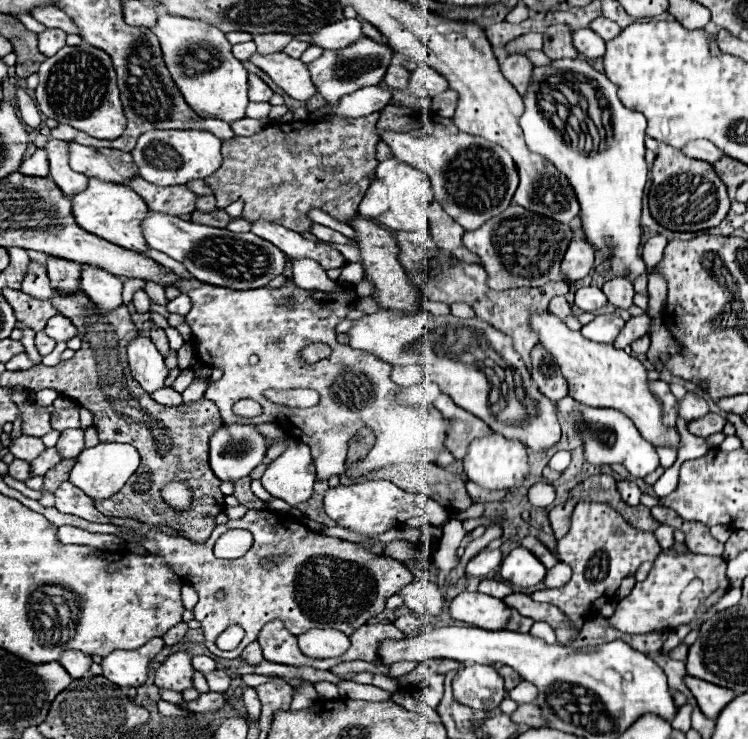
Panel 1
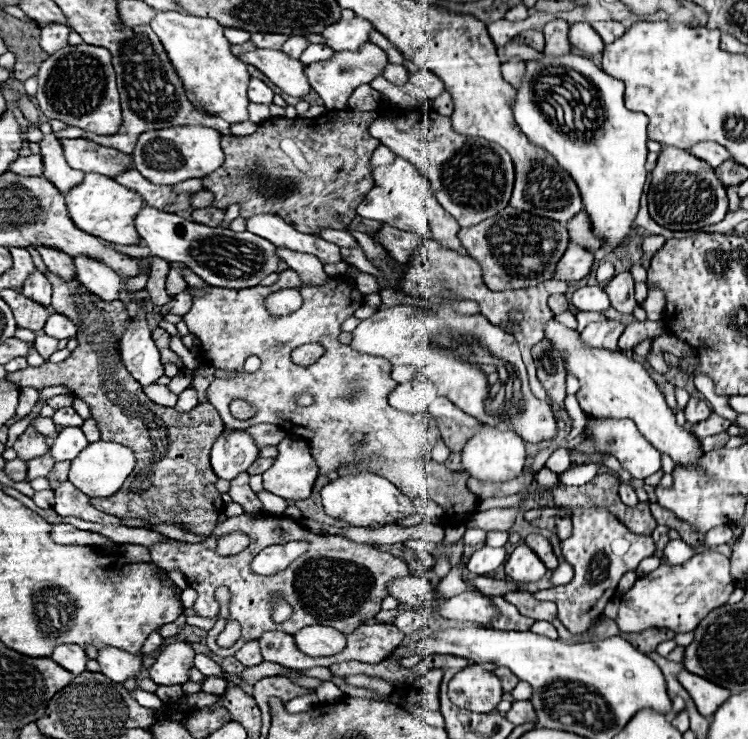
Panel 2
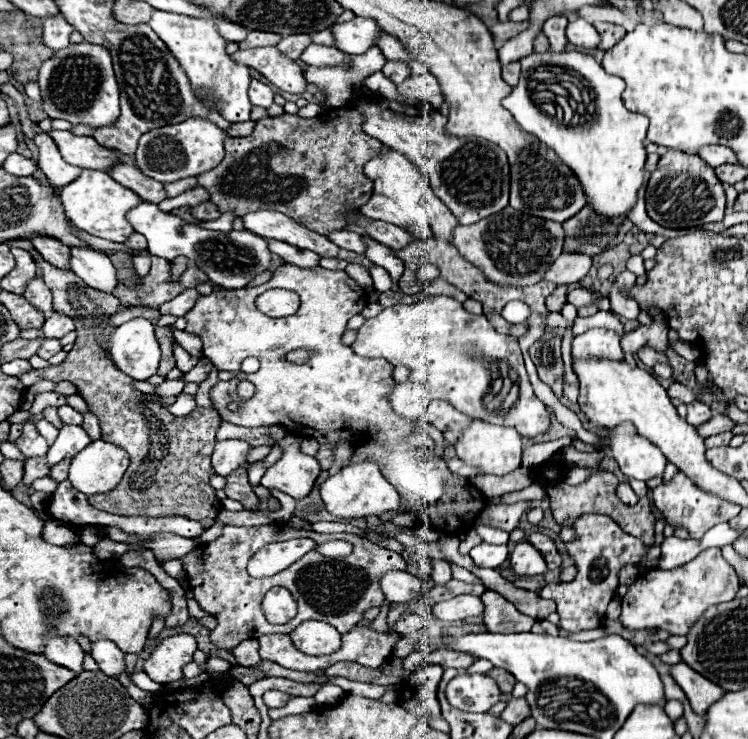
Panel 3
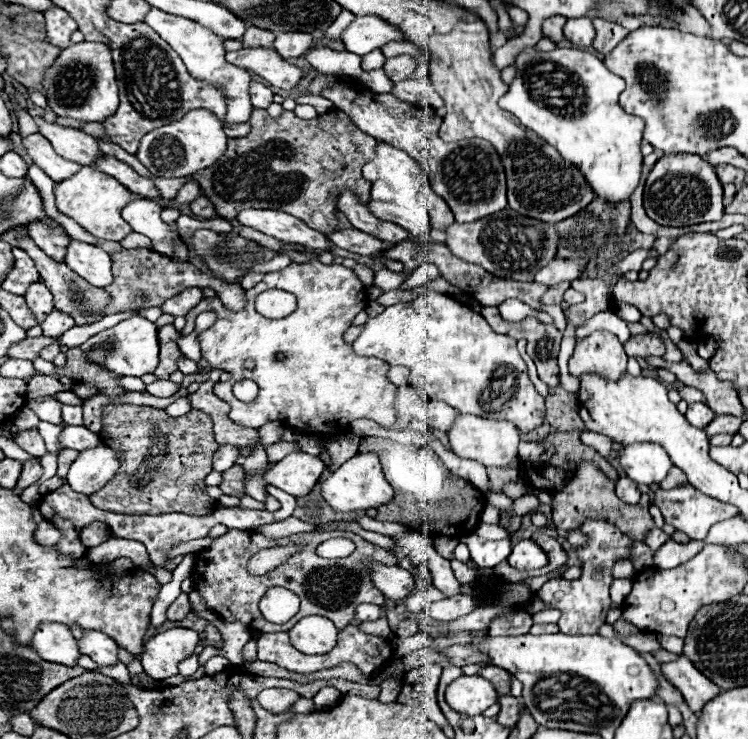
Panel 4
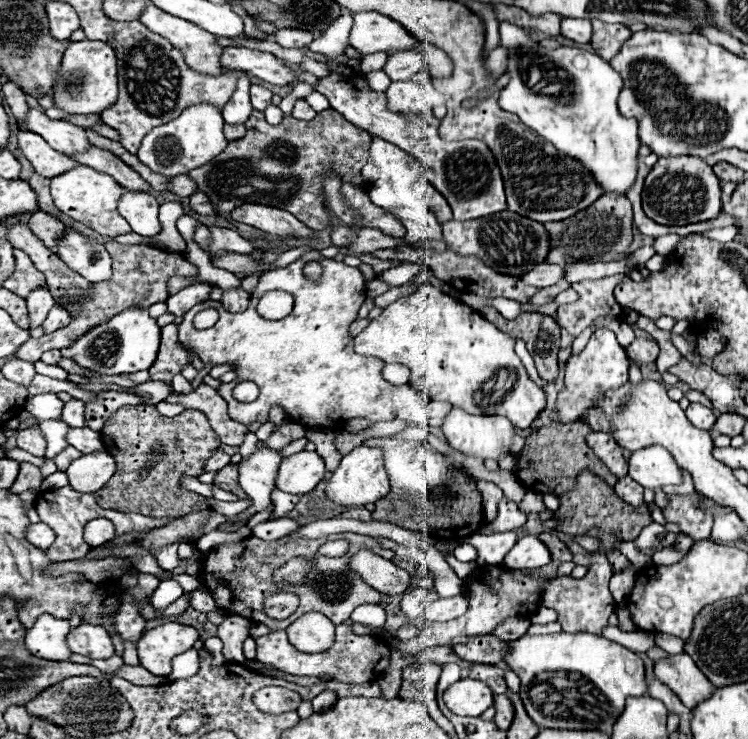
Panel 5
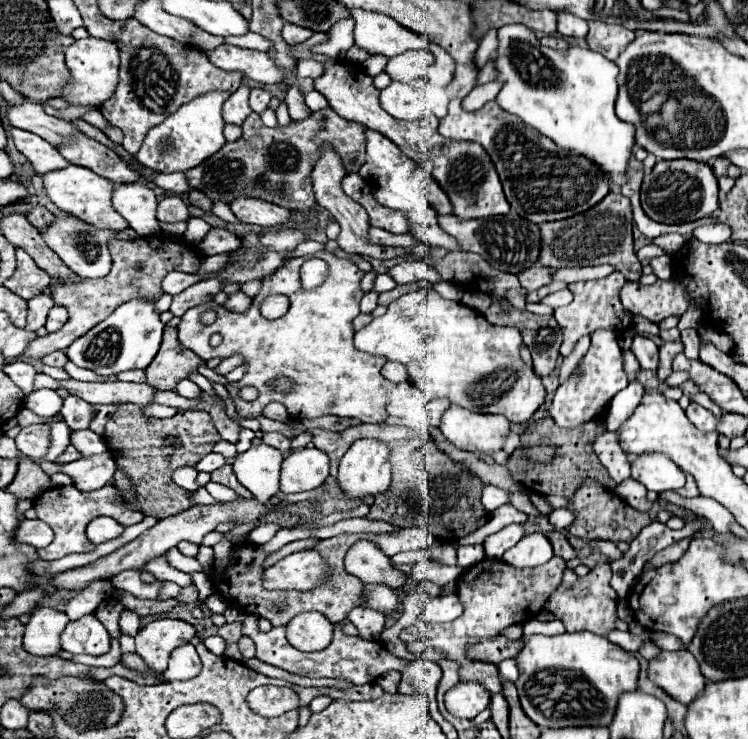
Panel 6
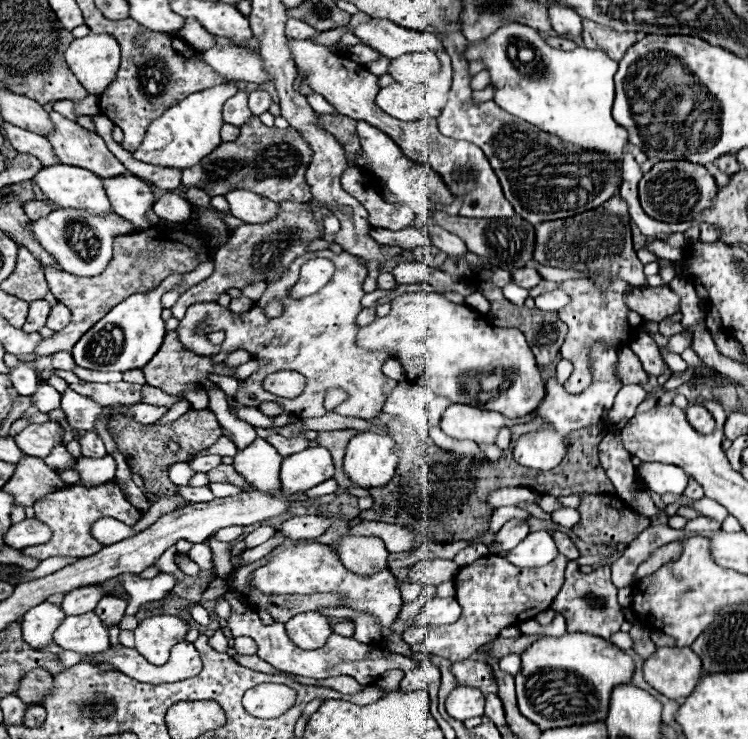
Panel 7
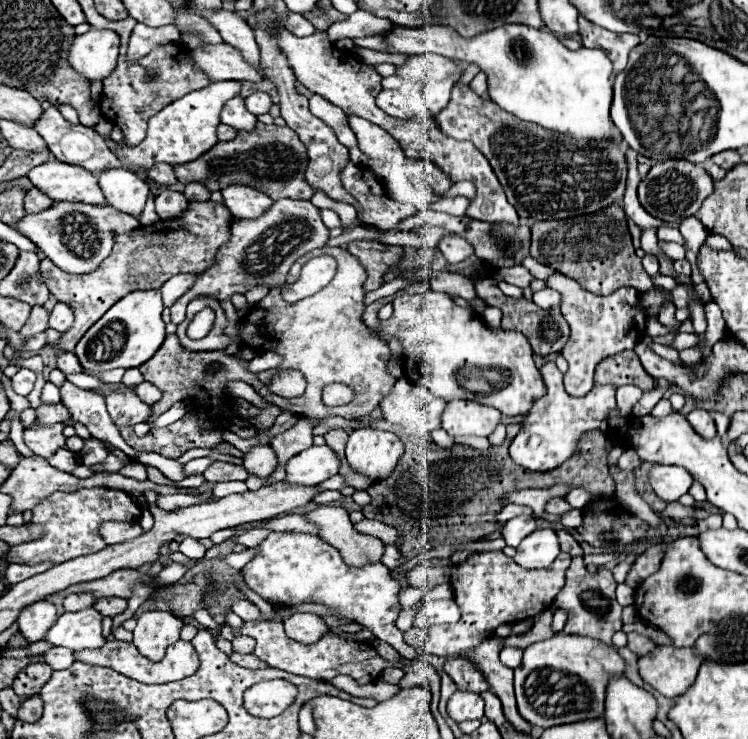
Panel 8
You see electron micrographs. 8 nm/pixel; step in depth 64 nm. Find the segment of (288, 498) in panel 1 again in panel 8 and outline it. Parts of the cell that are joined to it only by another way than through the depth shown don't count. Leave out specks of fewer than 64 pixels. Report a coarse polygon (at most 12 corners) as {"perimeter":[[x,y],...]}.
{"perimeter":[[310,446],[290,458],[286,482],[320,484],[338,474],[330,446]]}

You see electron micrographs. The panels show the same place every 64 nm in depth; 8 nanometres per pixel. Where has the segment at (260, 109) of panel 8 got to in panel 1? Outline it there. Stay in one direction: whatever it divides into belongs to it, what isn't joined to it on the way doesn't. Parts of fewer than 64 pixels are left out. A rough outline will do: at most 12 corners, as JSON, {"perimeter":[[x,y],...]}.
{"perimeter":[[250,74],[248,98],[270,102],[272,92],[256,74]]}

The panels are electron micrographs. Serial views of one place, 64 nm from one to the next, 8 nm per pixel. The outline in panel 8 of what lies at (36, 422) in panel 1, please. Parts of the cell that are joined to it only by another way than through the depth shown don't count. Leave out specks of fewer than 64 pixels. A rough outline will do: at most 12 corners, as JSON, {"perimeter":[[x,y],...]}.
{"perimeter":[[60,448],[48,460],[54,468],[74,472],[78,454]]}

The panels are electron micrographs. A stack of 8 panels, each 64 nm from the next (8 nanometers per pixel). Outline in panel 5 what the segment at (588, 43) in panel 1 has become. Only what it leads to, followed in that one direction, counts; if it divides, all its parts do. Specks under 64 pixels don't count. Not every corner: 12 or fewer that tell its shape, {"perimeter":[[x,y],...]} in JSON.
{"perimeter":[[562,18],[564,38],[588,44],[592,24],[586,18]]}

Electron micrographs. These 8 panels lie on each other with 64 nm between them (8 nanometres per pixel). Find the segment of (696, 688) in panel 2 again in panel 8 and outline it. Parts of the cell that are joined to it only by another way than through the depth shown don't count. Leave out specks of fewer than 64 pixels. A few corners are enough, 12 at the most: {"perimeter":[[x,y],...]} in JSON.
{"perimeter":[[658,646],[638,658],[642,680],[666,698],[686,692],[700,660]]}

